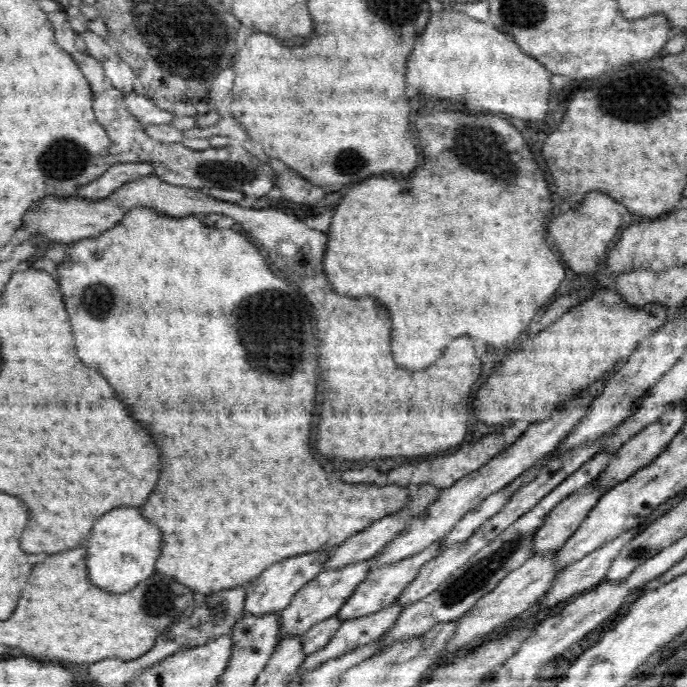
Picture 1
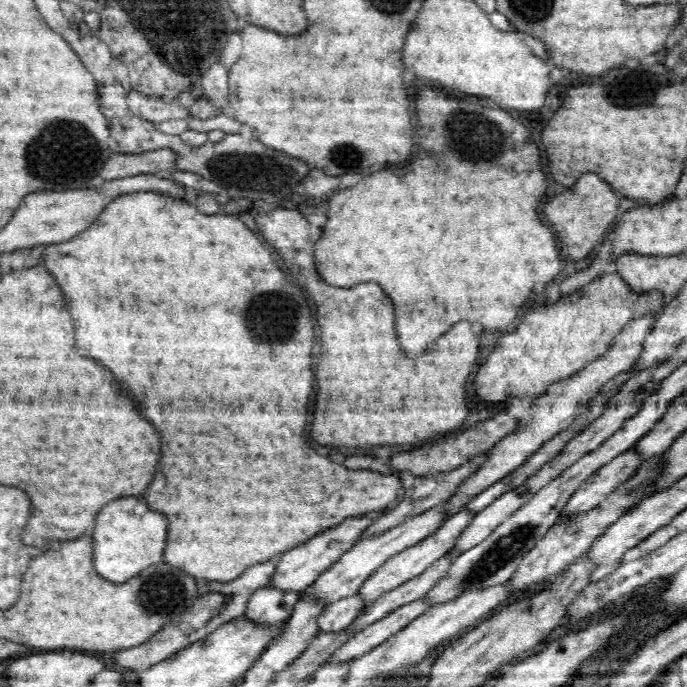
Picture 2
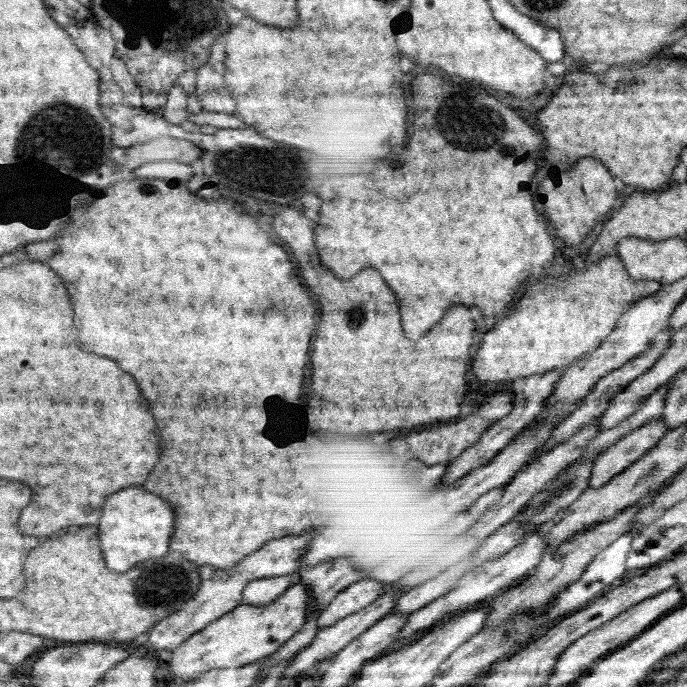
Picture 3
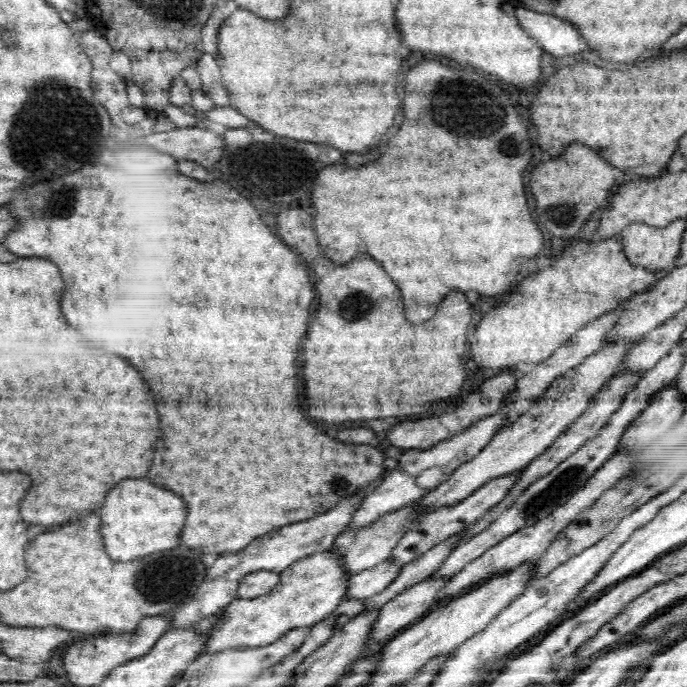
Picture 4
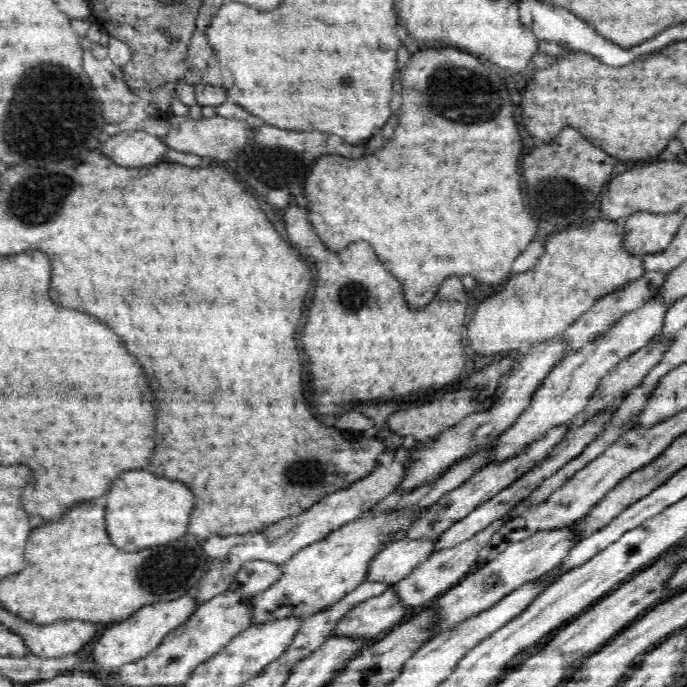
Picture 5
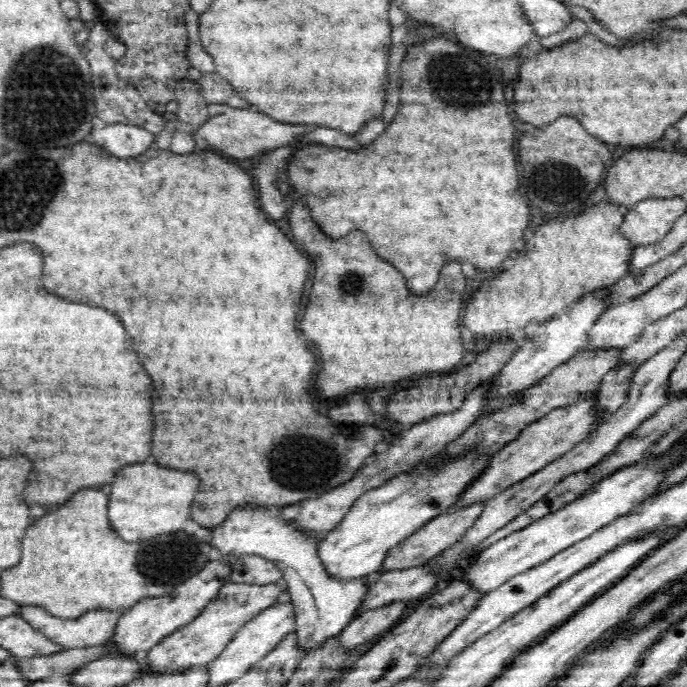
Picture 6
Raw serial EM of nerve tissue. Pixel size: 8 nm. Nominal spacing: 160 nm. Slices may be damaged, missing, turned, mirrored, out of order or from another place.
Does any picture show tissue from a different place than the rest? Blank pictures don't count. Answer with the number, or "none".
none

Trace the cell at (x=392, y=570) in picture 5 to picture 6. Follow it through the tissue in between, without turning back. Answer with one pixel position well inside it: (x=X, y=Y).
(x=432, y=538)

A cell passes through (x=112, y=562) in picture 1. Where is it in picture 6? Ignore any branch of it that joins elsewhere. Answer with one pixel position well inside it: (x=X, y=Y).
(x=147, y=501)

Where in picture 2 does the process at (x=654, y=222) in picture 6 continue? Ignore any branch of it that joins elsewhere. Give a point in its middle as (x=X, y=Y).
(x=643, y=273)

